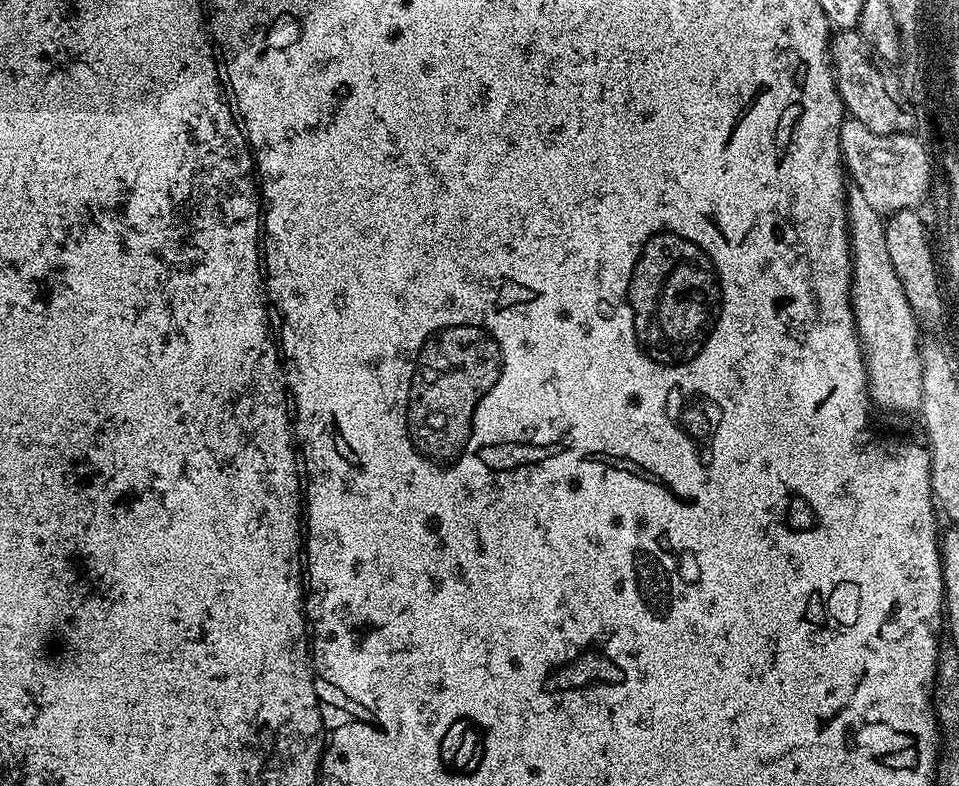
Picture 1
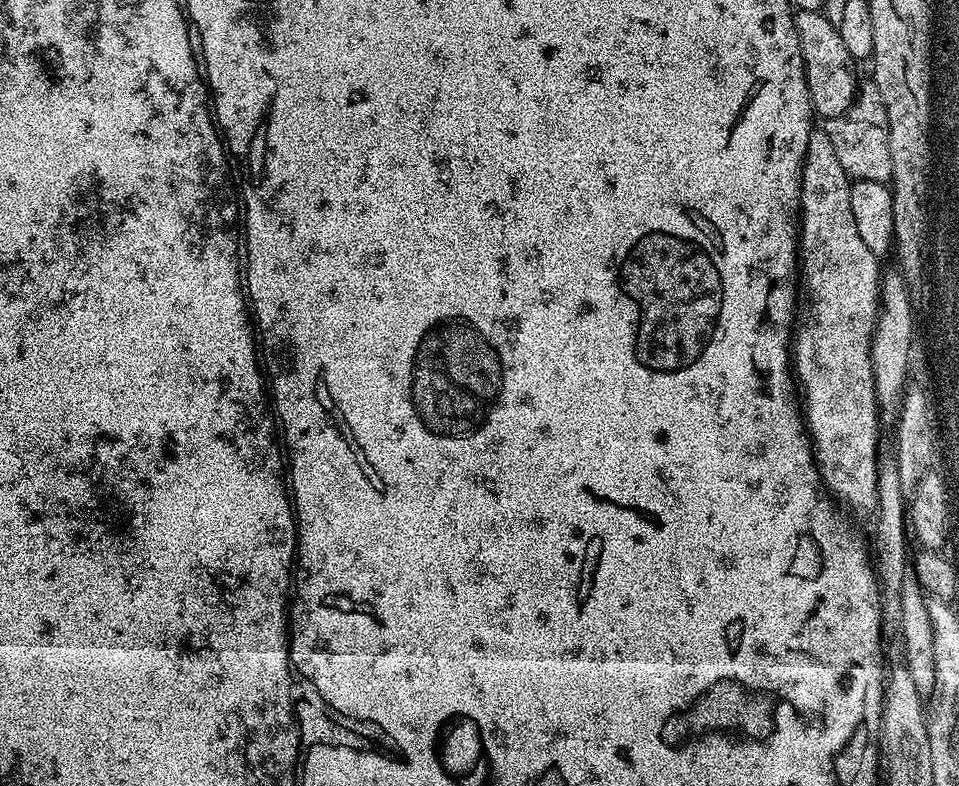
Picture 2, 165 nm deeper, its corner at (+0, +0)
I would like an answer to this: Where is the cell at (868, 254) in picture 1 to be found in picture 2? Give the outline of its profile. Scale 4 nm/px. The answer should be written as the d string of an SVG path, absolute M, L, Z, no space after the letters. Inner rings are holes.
M813 127L810 138L806 142L804 165L800 175L800 227L798 229L798 272L802 277L802 292L808 295L808 301L803 301L798 312L798 319L794 325L794 380L804 387L804 400L802 396L802 415L812 441L816 467L820 470L820 479L824 481L825 489L837 501L849 504L852 508L875 509L876 487L878 486L878 457L880 449L880 423L882 417L880 408L876 405L876 391L874 390L874 370L872 369L872 332L876 329L876 316L880 313L880 281L882 279L881 261L862 242L858 235L858 225L854 222L854 214L850 210L850 190L852 180L842 170L842 162L838 162L838 154L834 154L834 142L830 142L830 134L823 127Z

